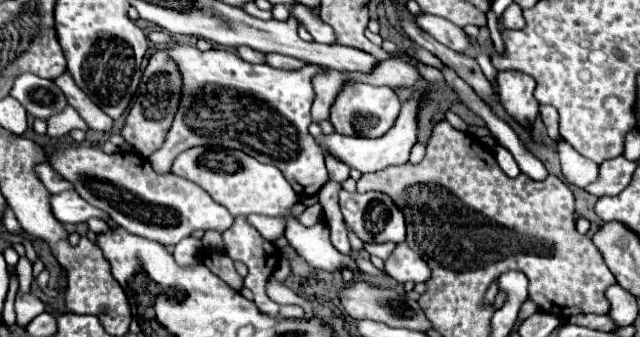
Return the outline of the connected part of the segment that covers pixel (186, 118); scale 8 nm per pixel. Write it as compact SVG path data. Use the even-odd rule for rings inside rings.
M186 40L172 42L168 46L168 56L180 70L182 98L162 148L148 158L156 172L170 172L180 152L204 144L238 148L260 162L278 166L288 182L298 182L302 188L314 186L310 194L316 194L328 182L324 152L308 132L310 106L314 100L310 78L316 72L326 72L326 68L308 64L292 72L276 70L268 64L244 62L234 52L200 52Z

